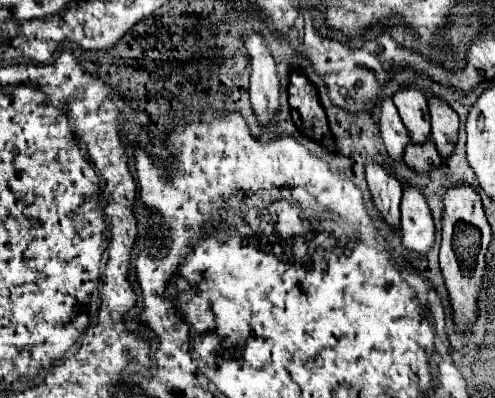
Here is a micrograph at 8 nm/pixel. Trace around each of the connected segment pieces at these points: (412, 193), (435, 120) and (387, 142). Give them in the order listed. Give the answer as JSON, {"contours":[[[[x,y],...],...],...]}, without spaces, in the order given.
{"contours":[[[[404,188],[402,194],[402,244],[406,250],[416,252],[420,256],[426,256],[434,246],[434,222],[430,216],[430,208],[426,204],[426,198],[418,188]]],[[[430,98],[430,116],[432,116],[432,142],[442,158],[448,158],[454,152],[458,142],[458,116],[442,100]]],[[[392,100],[382,102],[382,114],[380,114],[380,134],[384,140],[384,146],[388,150],[388,156],[392,160],[402,160],[404,148],[410,144],[408,132],[400,120],[400,114]]]]}

